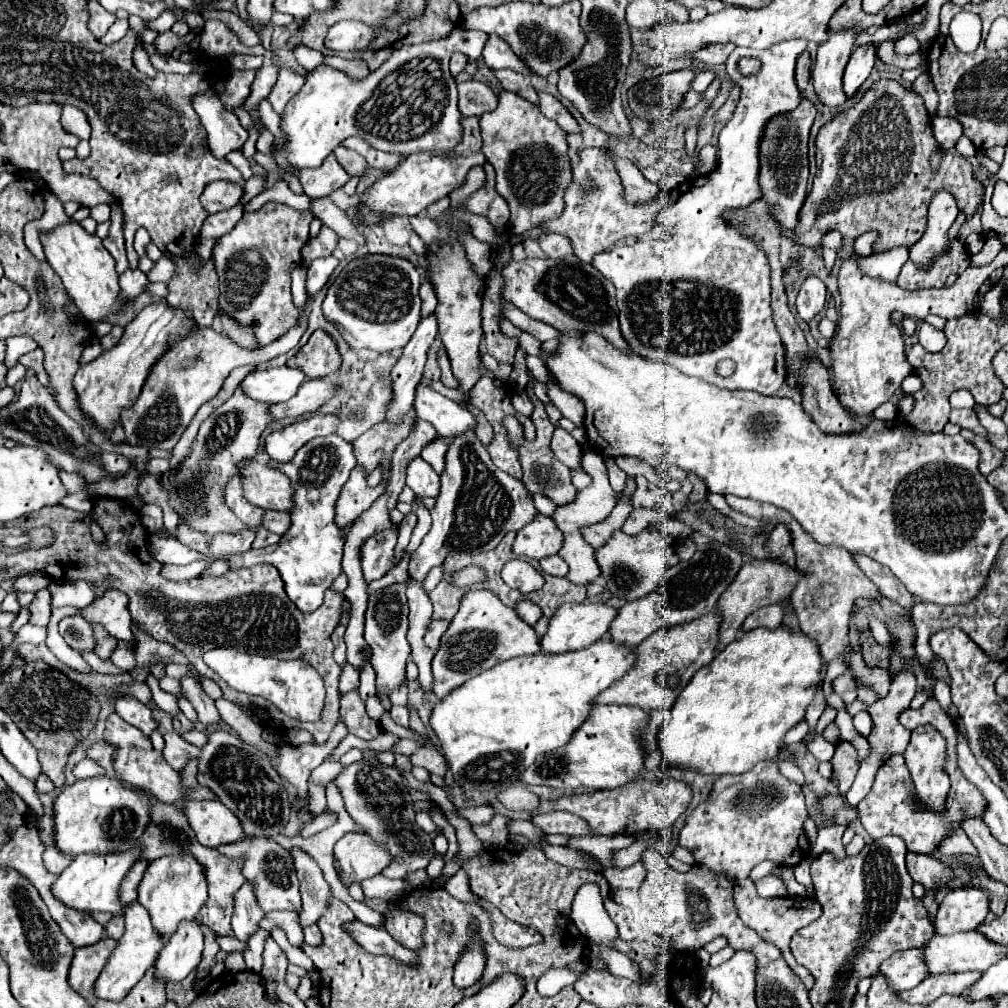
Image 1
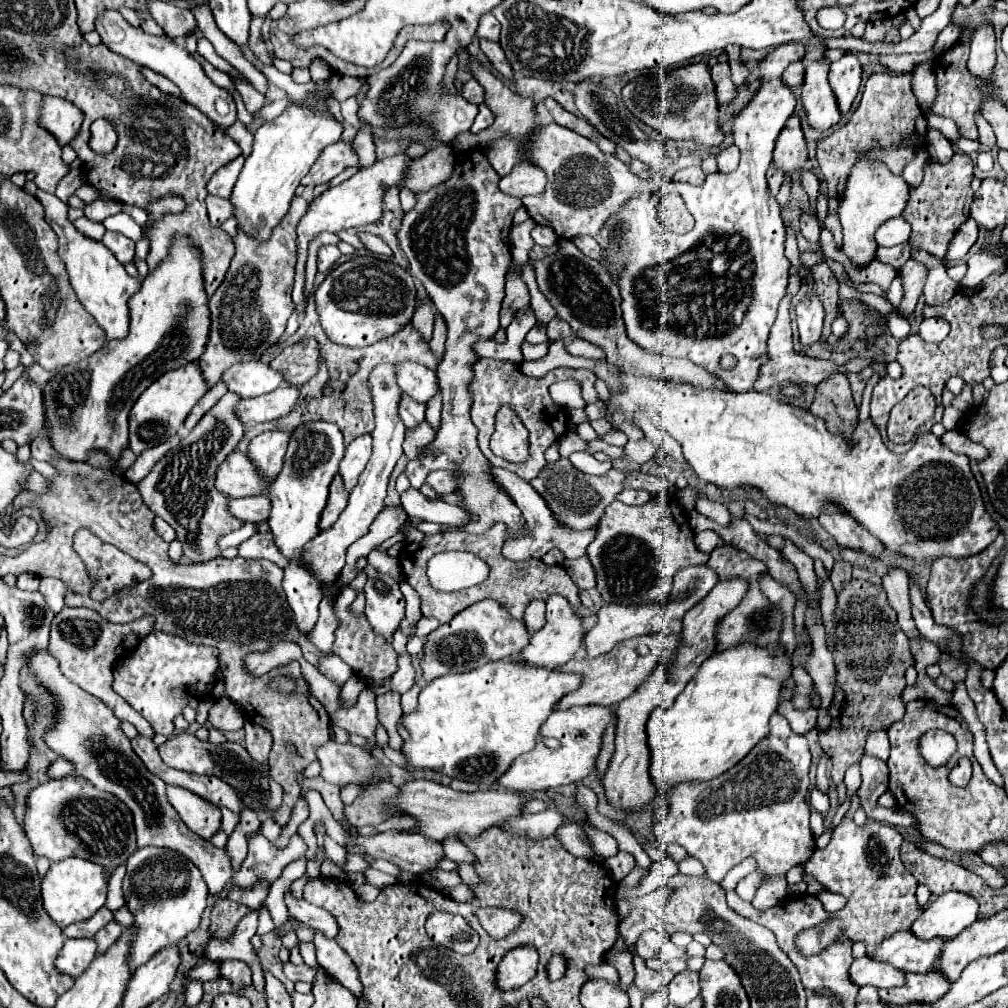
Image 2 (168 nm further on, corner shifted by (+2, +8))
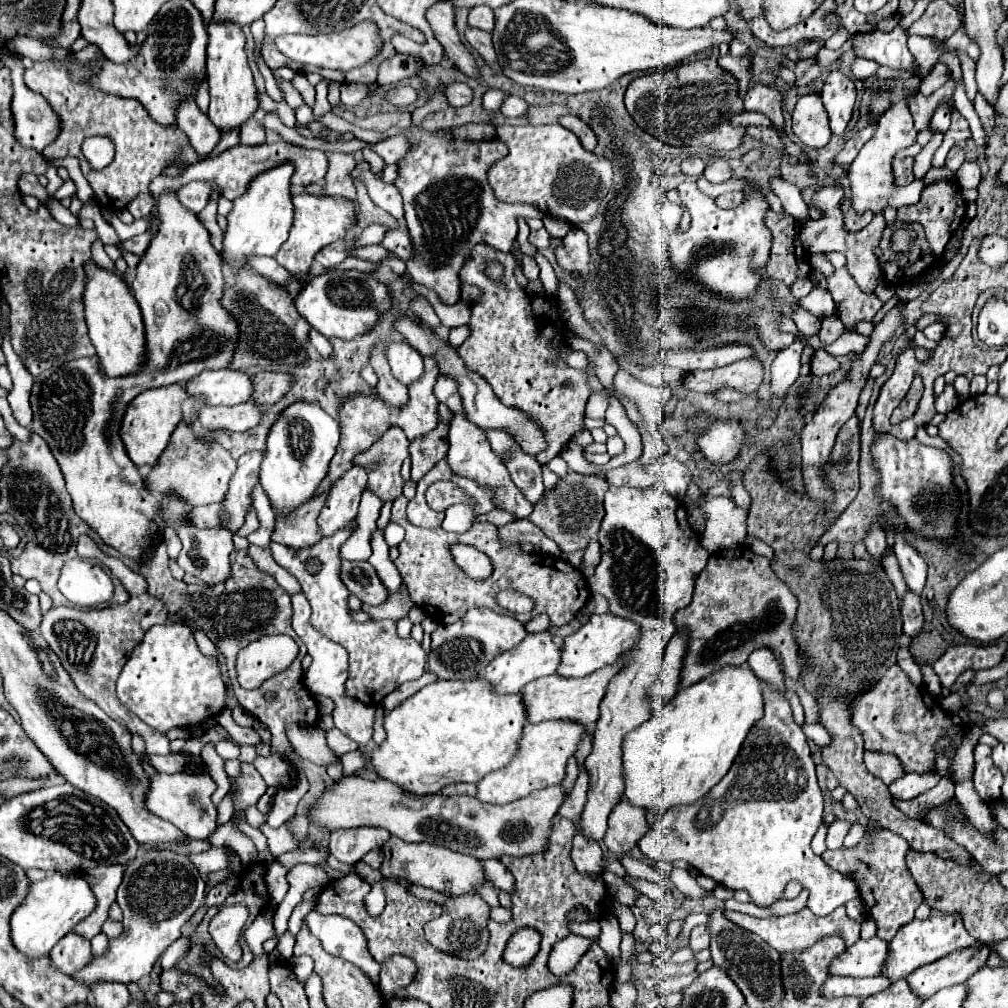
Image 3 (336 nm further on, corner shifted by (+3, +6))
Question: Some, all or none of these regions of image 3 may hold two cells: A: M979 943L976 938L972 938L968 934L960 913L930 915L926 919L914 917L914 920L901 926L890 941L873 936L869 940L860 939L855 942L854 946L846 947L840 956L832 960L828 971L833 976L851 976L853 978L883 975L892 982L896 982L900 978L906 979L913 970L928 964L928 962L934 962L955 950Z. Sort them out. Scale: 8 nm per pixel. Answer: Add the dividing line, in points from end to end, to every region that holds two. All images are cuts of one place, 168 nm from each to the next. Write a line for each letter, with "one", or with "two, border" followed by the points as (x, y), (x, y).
A: two, border (889, 941), (888, 953), (882, 974)

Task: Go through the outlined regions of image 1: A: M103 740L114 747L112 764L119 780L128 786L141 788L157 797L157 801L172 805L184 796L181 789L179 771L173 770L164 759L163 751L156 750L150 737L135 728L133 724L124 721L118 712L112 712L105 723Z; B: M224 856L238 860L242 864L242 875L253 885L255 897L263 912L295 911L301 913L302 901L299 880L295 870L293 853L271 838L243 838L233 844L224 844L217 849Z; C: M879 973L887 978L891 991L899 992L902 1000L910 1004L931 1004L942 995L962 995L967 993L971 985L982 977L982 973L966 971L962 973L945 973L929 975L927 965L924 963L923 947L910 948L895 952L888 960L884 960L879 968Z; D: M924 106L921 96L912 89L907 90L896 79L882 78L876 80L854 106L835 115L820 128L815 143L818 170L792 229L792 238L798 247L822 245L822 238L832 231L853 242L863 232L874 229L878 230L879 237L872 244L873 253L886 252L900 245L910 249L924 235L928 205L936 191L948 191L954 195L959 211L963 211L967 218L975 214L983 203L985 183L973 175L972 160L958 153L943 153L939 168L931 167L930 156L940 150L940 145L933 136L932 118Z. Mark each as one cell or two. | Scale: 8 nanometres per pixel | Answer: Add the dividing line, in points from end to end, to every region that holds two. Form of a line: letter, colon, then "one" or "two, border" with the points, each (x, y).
A: one
B: one
C: two, border (928, 975), (913, 987), (902, 990), (899, 993)
D: one

